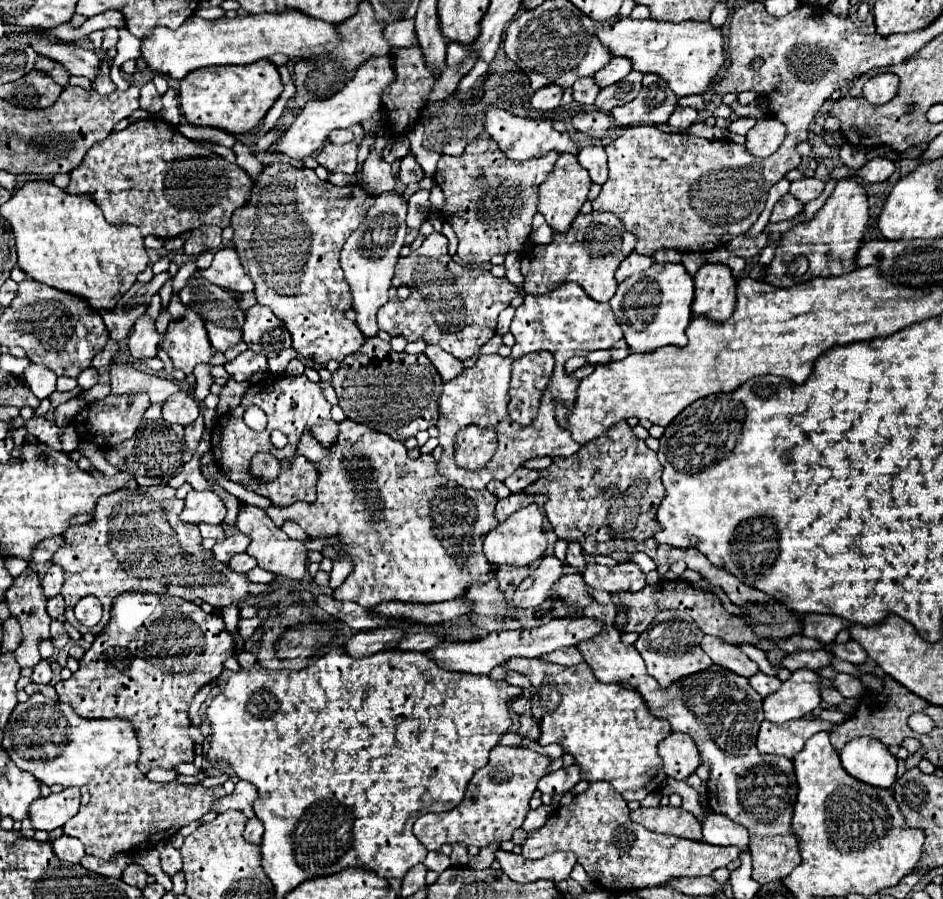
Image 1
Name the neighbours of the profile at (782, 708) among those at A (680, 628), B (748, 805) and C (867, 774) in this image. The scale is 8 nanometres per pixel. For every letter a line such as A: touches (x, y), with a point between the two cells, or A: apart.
A: apart
B: touches (762, 709)
C: apart

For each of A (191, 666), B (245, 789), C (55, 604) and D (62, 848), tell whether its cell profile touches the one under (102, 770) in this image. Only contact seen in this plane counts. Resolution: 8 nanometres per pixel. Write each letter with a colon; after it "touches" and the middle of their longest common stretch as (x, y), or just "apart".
A: touches (111, 718)
B: touches (216, 799)
C: apart
D: touches (78, 839)

